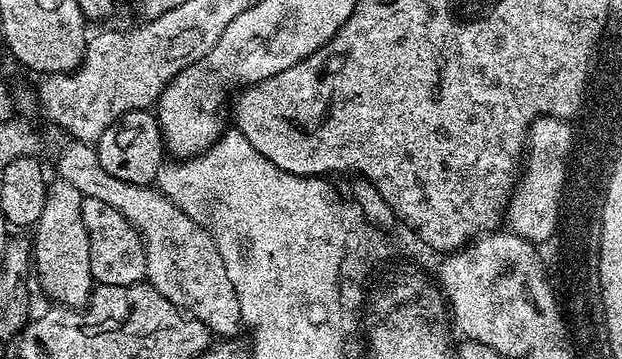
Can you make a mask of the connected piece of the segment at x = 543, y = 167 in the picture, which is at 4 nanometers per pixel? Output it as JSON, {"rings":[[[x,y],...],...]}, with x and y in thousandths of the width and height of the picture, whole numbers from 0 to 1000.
{"rings":[[[871,326],[857,340],[850,359],[847,435],[812,588],[817,646],[865,688],[875,685],[875,671],[894,663],[899,649],[889,635],[889,582],[895,582],[894,501],[902,487],[902,426],[908,426],[908,382],[915,382],[908,348],[875,337]]]}

